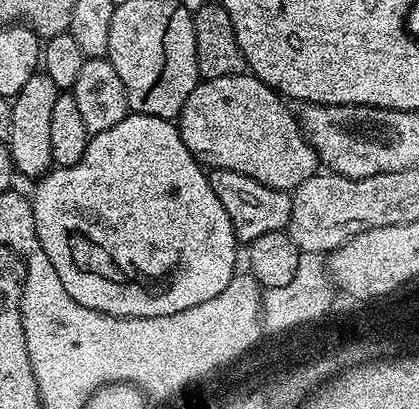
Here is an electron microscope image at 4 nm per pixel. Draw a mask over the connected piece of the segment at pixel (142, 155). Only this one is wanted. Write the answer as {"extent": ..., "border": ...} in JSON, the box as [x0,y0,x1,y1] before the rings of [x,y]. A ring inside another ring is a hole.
{"extent":[31,113,239,317],"border":[[[129,113],[117,125],[94,134],[78,163],[70,167],[54,166],[38,179],[41,180],[38,181],[33,195],[31,194],[31,204],[39,245],[43,247],[43,253],[47,253],[47,257],[51,259],[51,265],[55,265],[55,273],[59,273],[63,289],[67,289],[67,293],[71,293],[71,297],[75,297],[79,305],[87,305],[87,309],[119,317],[167,317],[167,313],[183,313],[183,309],[191,309],[191,305],[199,305],[203,301],[211,301],[211,297],[219,297],[219,293],[227,289],[238,270],[239,241],[233,232],[231,219],[227,217],[227,211],[220,204],[219,197],[215,197],[215,189],[211,189],[206,168],[187,149],[176,122]]]}

